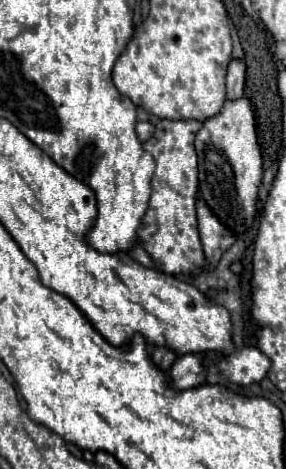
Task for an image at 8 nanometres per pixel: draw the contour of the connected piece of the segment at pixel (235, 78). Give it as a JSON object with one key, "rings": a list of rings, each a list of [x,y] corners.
{"rings":[[[232,58],[228,64],[228,76],[226,76],[226,92],[228,98],[240,98],[244,94],[244,78],[246,78],[246,66],[242,58]]]}

